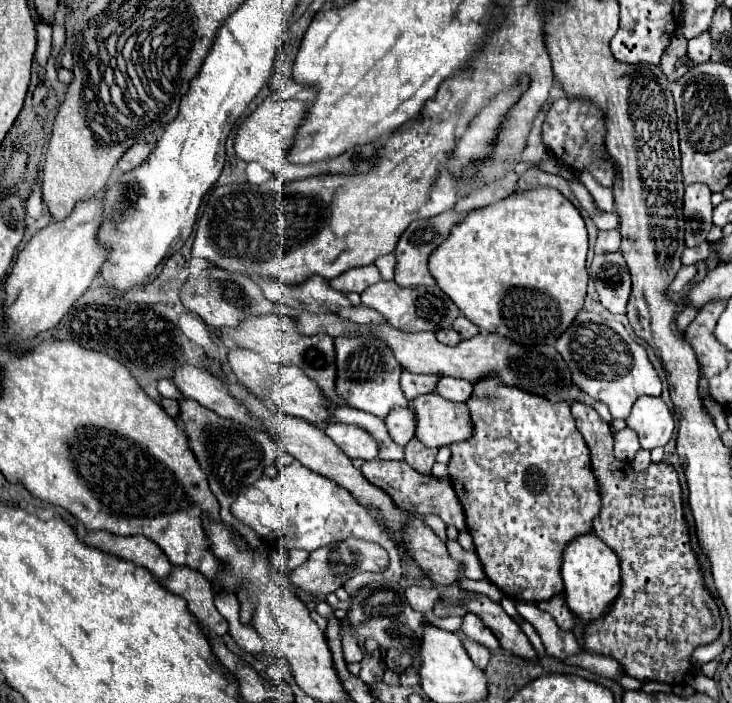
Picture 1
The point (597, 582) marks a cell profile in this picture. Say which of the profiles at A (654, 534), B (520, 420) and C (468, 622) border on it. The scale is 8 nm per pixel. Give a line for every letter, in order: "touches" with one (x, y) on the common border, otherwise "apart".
A: touches (619, 573)
B: touches (561, 557)
C: apart

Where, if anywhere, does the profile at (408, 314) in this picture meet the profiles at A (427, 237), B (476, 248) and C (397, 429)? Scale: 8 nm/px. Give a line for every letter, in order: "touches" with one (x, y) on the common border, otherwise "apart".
A: touches (412, 286)
B: touches (449, 297)
C: apart

